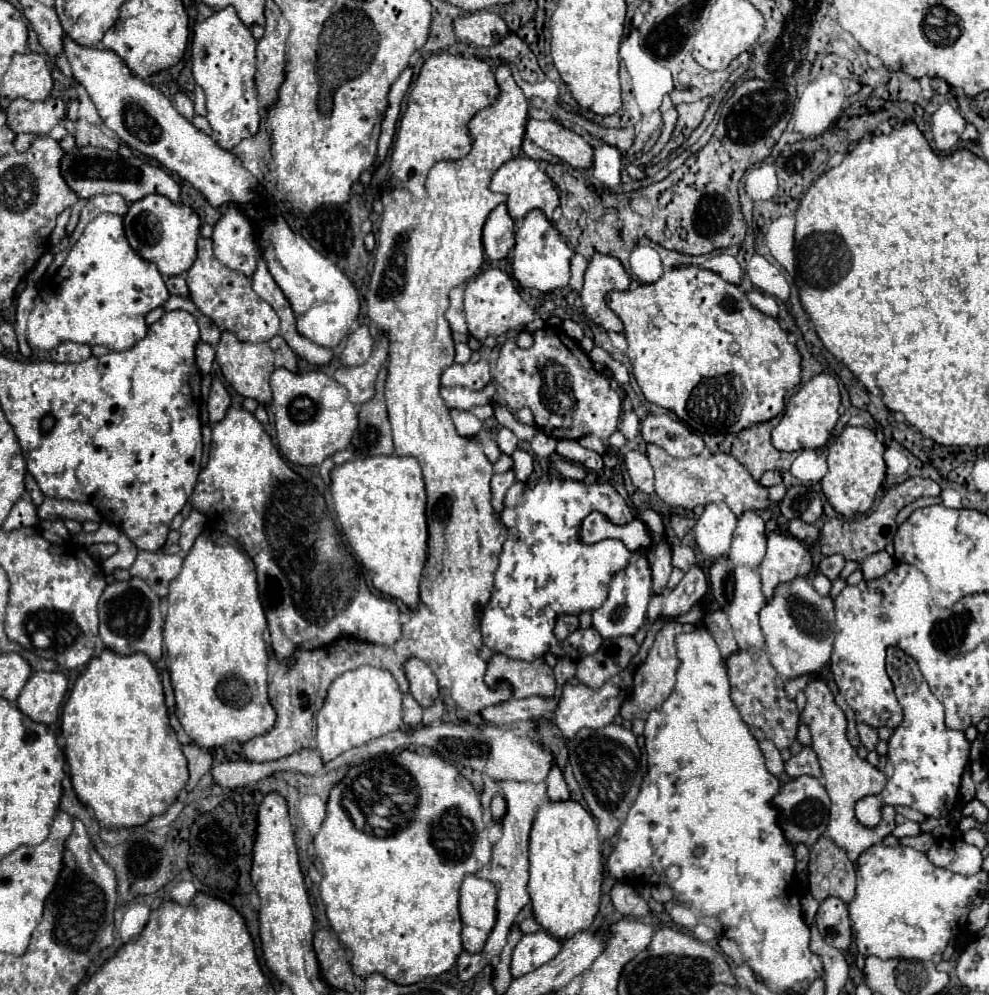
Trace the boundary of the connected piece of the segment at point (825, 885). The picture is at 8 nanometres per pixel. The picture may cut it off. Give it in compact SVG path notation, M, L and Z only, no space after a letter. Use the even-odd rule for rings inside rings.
M821 836L809 848L809 890L815 900L837 896L843 902L851 902L855 894L855 864L847 858L831 838Z

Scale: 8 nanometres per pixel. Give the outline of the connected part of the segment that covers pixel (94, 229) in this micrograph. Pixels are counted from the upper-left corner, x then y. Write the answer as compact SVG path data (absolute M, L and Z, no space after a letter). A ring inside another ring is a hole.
M101 214L93 218L85 226L77 244L71 248L65 264L55 272L51 280L39 290L35 298L35 308L31 310L27 324L27 340L31 342L31 346L47 351L65 340L87 346L103 344L109 350L131 348L137 340L141 340L147 334L145 314L161 306L169 298L163 276L159 274L157 266L153 266L153 262L145 262L137 252L131 250L123 230L123 218L117 214Z

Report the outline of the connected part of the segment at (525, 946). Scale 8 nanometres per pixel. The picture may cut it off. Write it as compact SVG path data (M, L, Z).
M545 930L523 934L513 950L511 976L517 978L517 976L537 970L541 964L551 960L559 952L559 948L561 944L555 938L551 938Z

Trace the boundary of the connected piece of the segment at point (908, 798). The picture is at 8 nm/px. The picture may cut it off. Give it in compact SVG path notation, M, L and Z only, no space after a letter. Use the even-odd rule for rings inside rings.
M889 646L887 650L887 674L895 686L899 704L903 706L903 722L895 728L889 738L889 760L895 766L893 776L879 794L861 798L855 806L857 820L863 826L873 828L873 818L881 818L881 808L885 804L911 806L917 812L941 818L947 816L959 804L959 780L969 756L969 742L959 730L951 730L943 722L943 706L929 692L925 678L921 676L917 662L909 658L901 648Z

